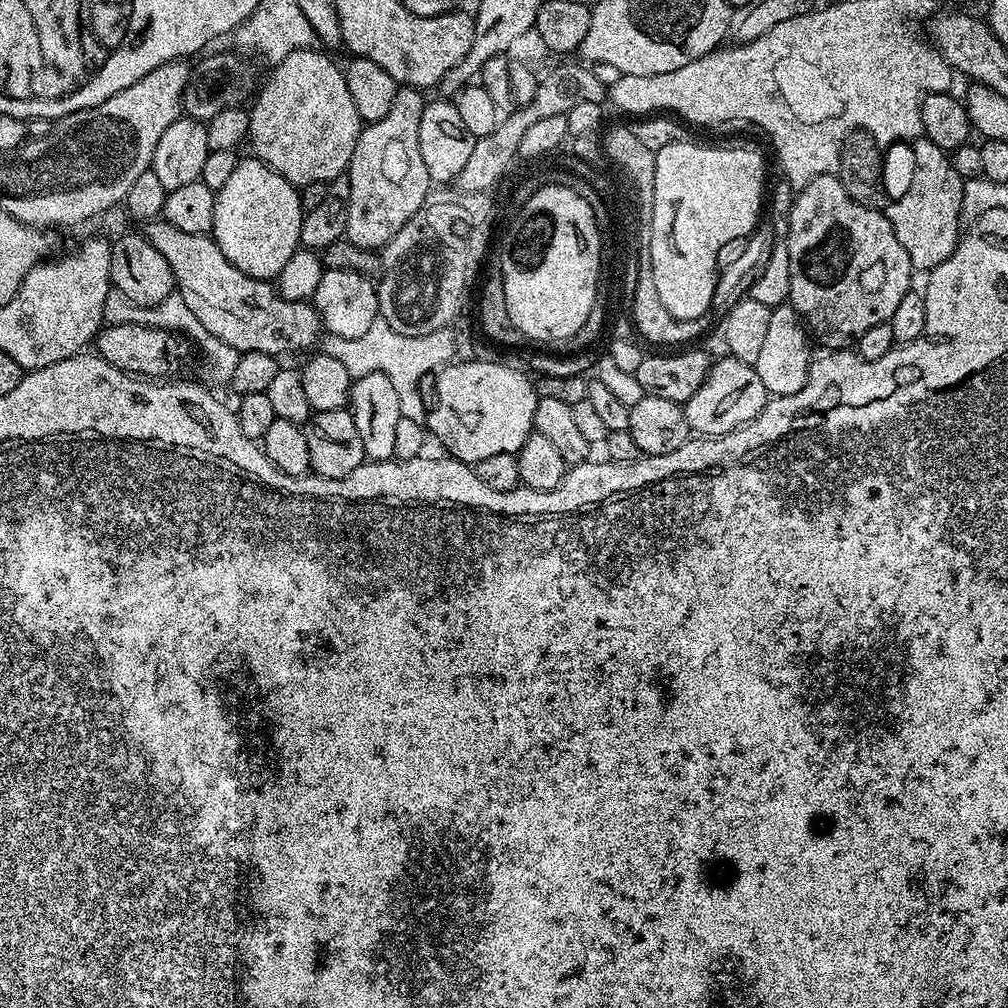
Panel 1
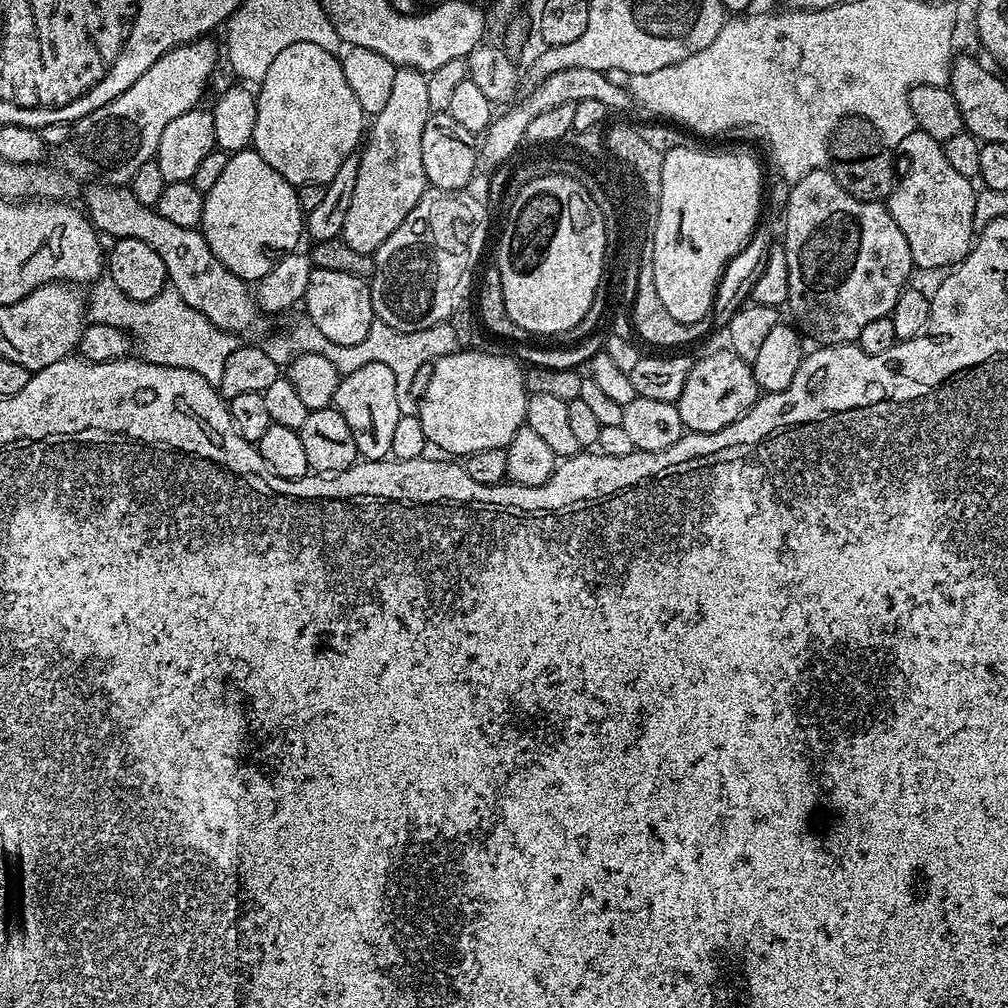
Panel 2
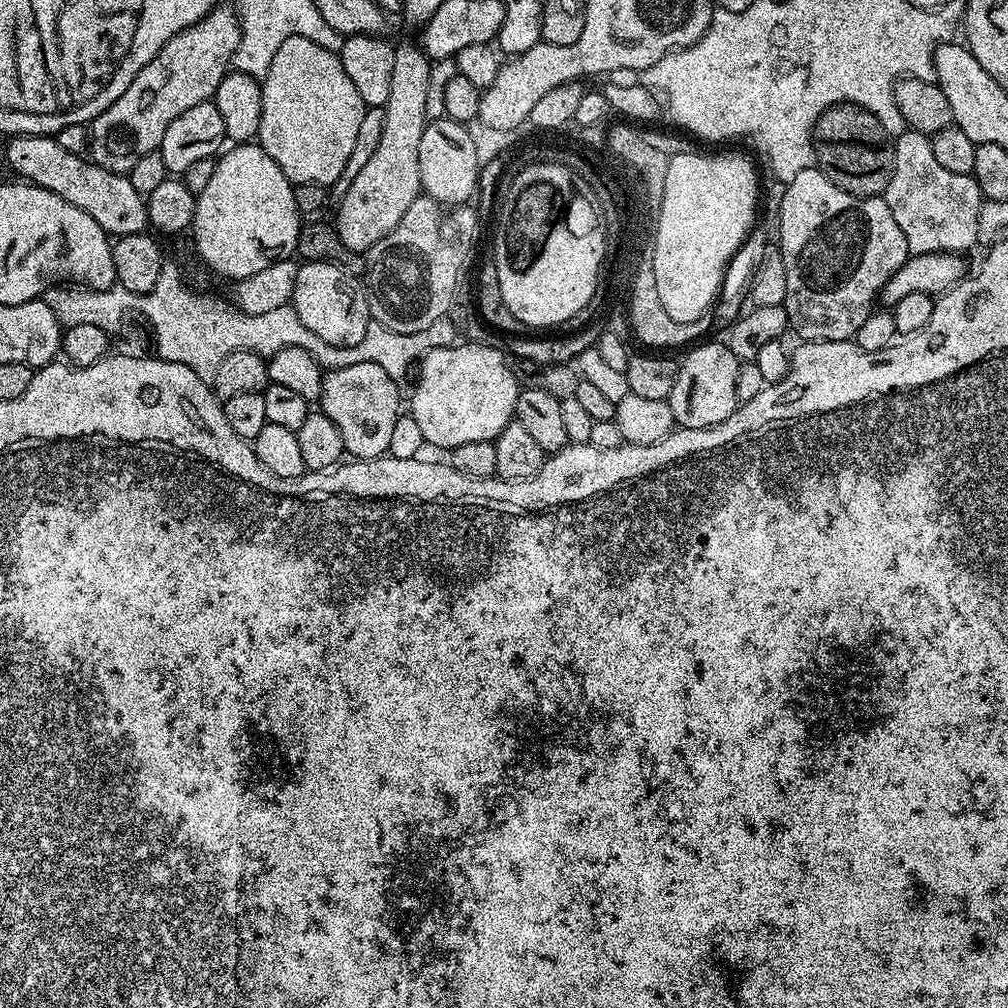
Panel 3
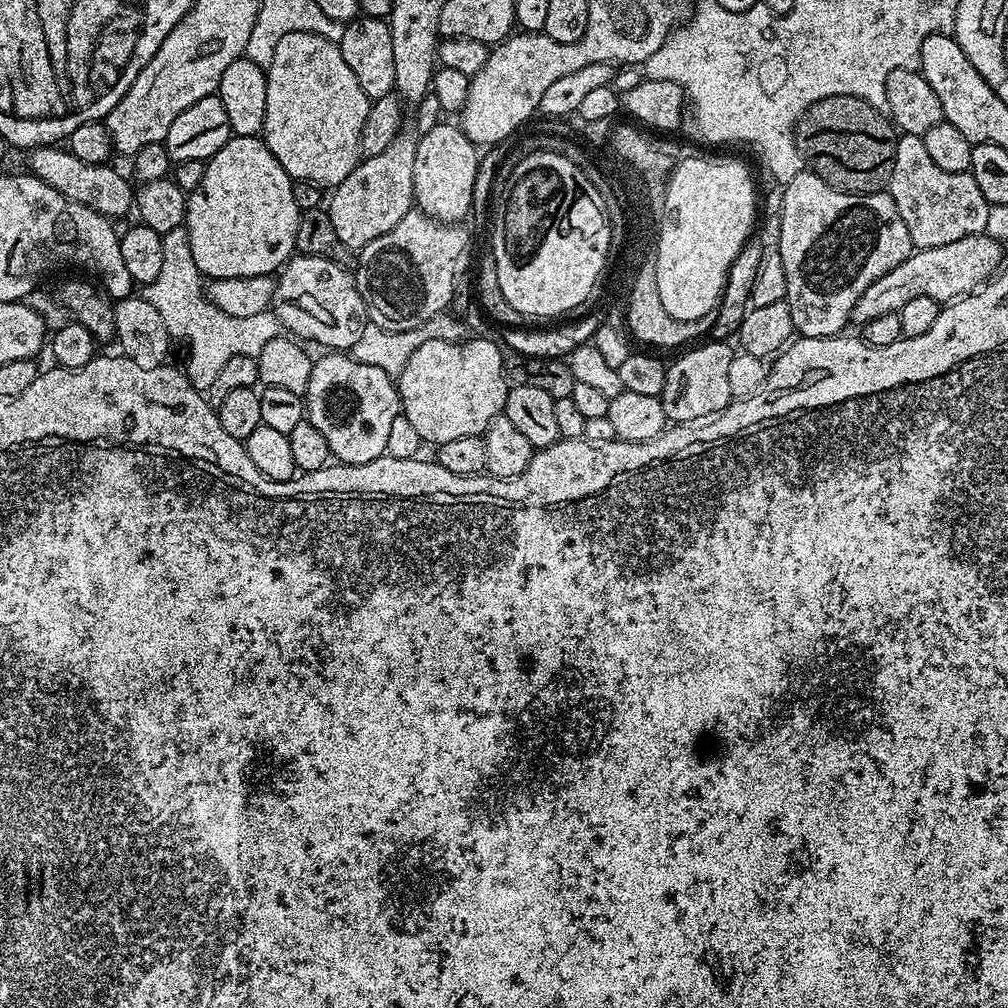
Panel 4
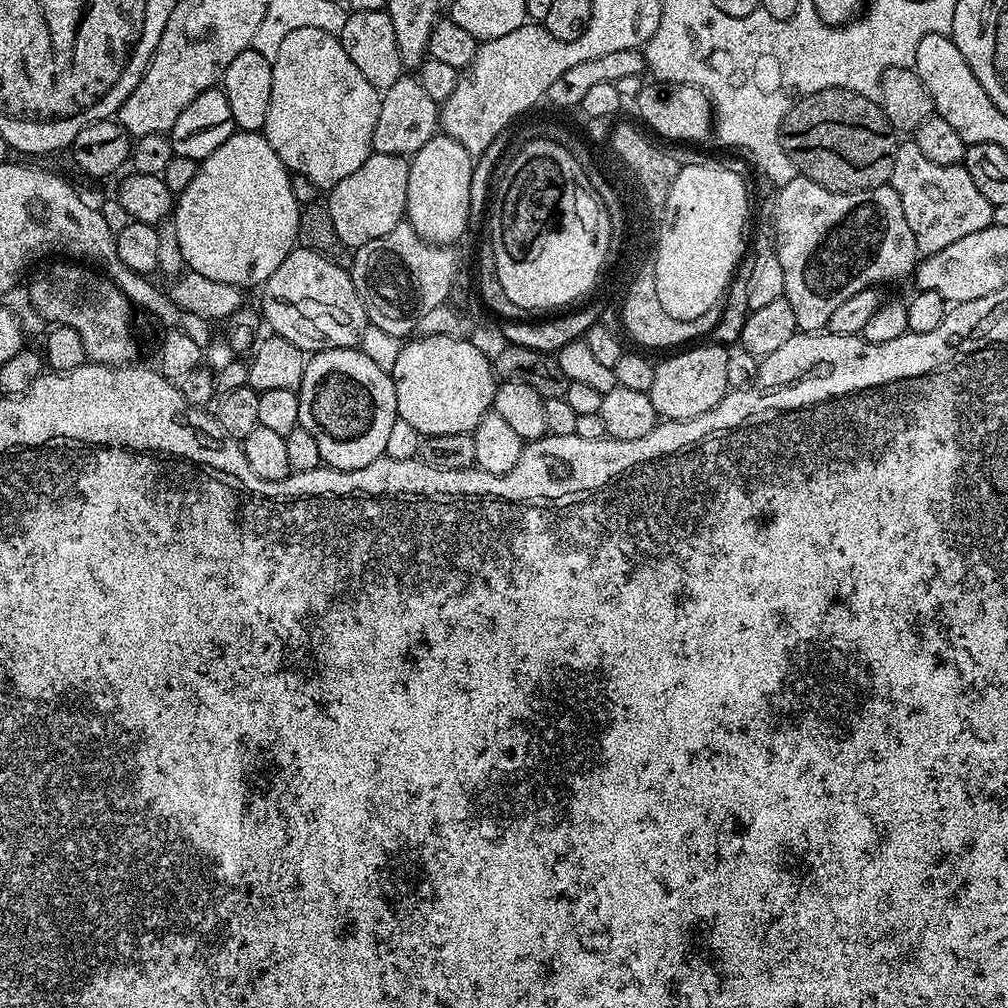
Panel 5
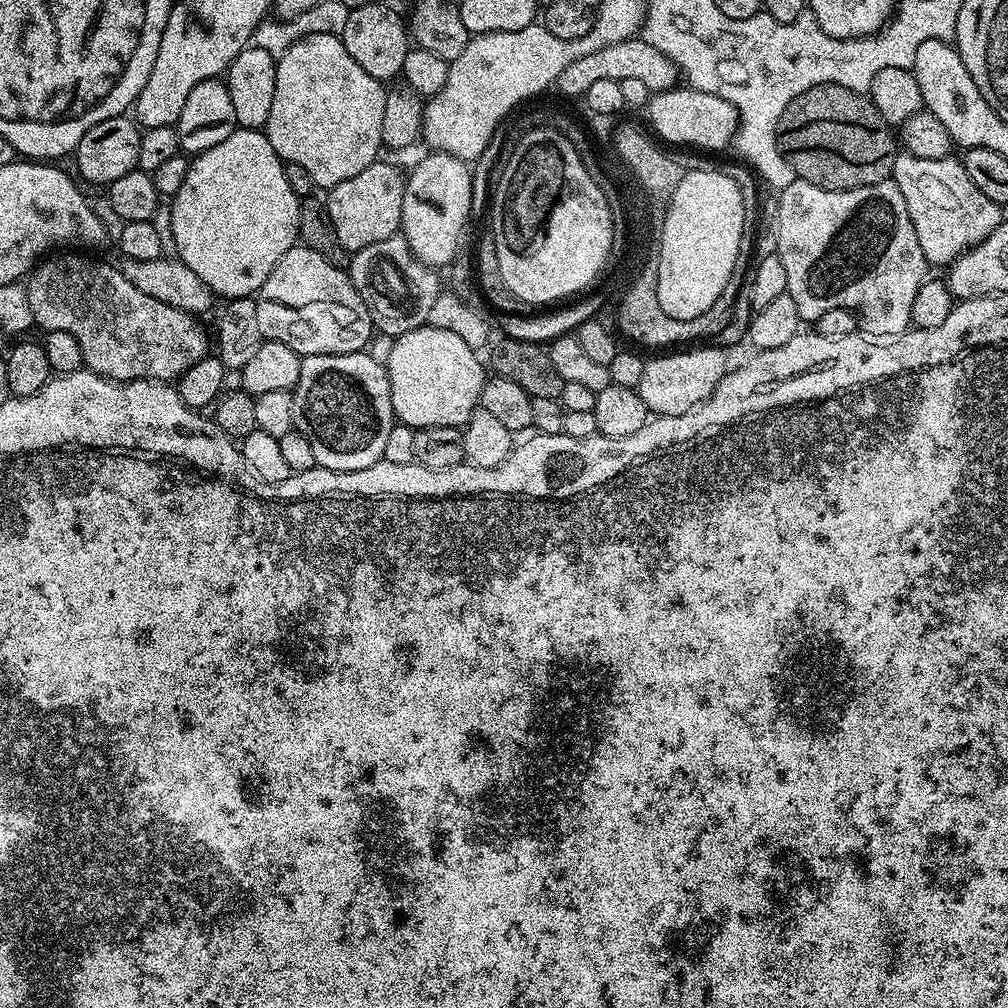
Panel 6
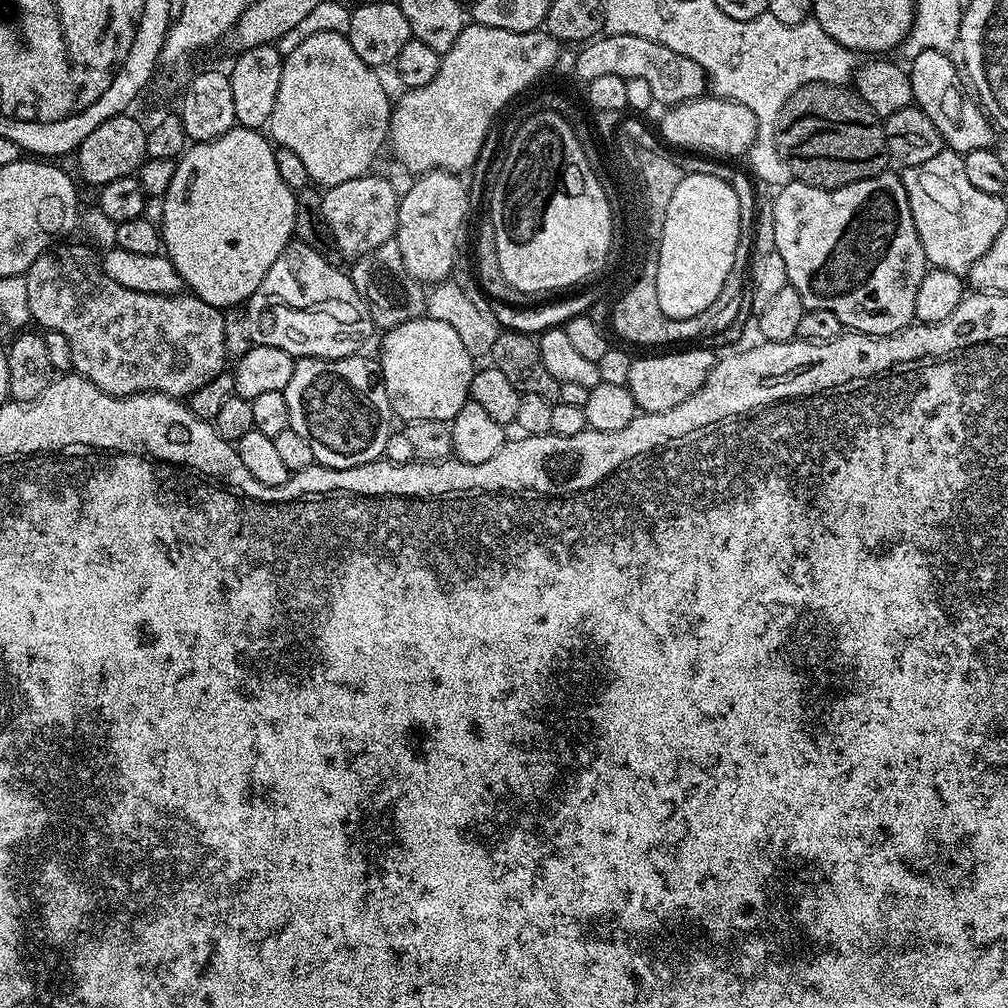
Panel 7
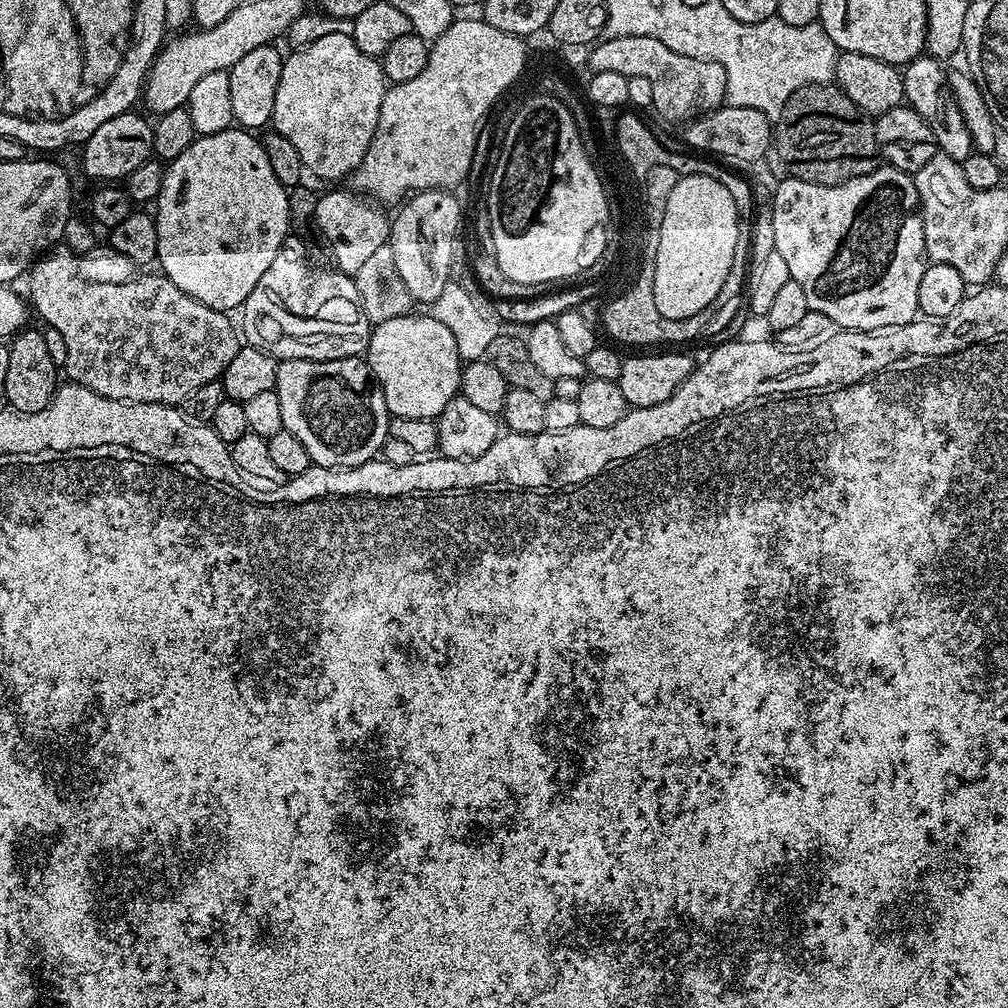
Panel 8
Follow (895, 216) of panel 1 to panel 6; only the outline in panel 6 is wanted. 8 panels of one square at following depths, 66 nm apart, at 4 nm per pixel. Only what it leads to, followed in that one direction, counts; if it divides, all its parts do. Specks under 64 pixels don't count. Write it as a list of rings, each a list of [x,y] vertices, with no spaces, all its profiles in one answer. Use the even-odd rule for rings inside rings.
[[[901,151],[896,157],[890,179],[896,183],[902,198],[906,198],[906,210],[910,214],[910,222],[914,222],[914,234],[918,234],[918,246],[922,246],[922,254],[929,265],[947,266],[957,260],[963,252],[973,248],[978,242],[985,240],[1002,222],[1001,205],[990,202],[974,182],[966,174],[963,163],[959,159],[946,158],[914,158],[909,152]]]

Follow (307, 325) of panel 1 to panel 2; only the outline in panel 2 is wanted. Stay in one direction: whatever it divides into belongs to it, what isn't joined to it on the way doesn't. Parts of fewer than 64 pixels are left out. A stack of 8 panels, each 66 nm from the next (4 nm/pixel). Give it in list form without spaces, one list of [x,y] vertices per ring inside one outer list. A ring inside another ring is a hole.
[[[96,187],[100,188],[89,190],[83,207],[97,232],[116,240],[138,238],[138,242],[154,246],[154,250],[158,250],[158,258],[162,258],[168,271],[170,288],[177,291],[188,306],[204,314],[221,331],[242,334],[255,326],[256,319],[262,316],[262,312],[256,303],[253,289],[245,280],[226,270],[226,266],[222,266],[218,258],[214,258],[214,250],[210,250],[204,233],[199,228],[178,226],[162,218],[162,214],[158,214],[153,205],[138,202],[131,187]]]

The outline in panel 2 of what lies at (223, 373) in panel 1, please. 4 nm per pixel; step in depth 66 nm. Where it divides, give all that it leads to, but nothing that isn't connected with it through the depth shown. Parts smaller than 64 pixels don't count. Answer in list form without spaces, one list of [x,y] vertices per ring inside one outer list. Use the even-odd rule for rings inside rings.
[[[107,276],[95,281],[88,292],[86,312],[91,323],[122,329],[139,341],[137,355],[146,364],[174,366],[194,370],[202,378],[218,386],[227,360],[239,347],[235,333],[223,332],[204,314],[183,301],[171,288],[160,291],[154,299],[130,299]]]

